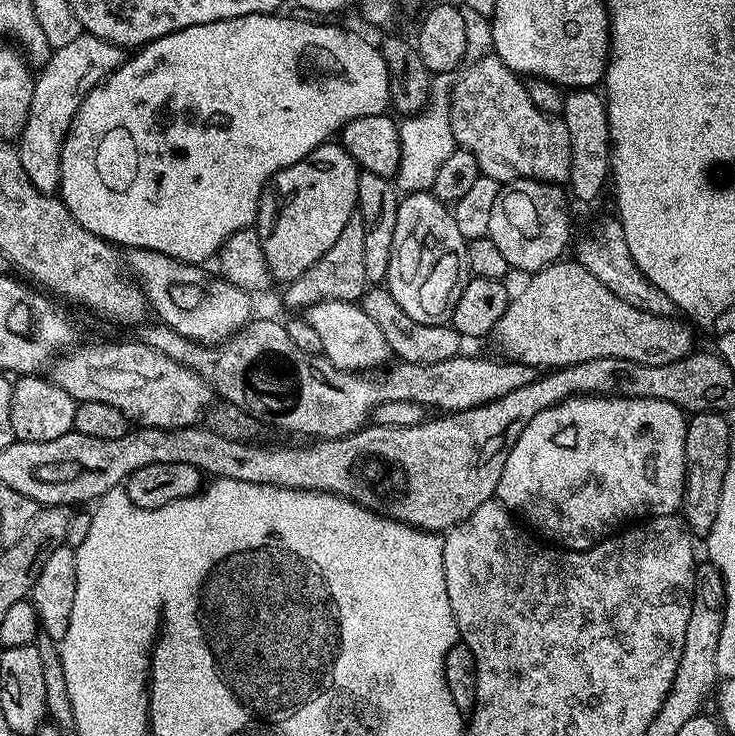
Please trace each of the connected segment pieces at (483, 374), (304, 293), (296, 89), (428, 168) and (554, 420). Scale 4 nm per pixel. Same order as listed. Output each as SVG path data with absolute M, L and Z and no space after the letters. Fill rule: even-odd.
M259 318L253 319L235 336L222 340L219 344L199 344L198 341L186 338L173 328L167 328L159 322L149 323L144 330L143 343L166 354L166 358L174 358L174 362L197 372L221 401L246 410L251 416L258 418L261 425L268 427L269 424L272 428L281 428L284 432L297 432L300 436L308 436L304 438L316 440L337 440L365 427L369 423L372 411L382 402L414 402L424 405L428 410L440 408L436 410L444 414L461 412L494 402L506 394L513 393L514 390L521 389L522 386L530 386L530 382L534 382L538 375L537 369L530 364L517 364L507 358L483 360L480 356L467 356L467 354L446 358L446 362L429 364L396 362L387 370L380 370L375 374L347 372L338 370L338 366L334 366L322 354L315 356L298 350L283 323Z
M358 214L352 215L350 222L346 222L346 227L342 234L338 234L338 239L306 274L298 274L289 284L283 285L284 304L288 308L300 308L307 310L320 302L356 302L368 291L370 285L366 278L364 269L363 249L366 239L366 226Z
M250 14L249 16L239 16L238 18L230 18L229 20L219 20L218 22L206 22L198 26L186 26L177 32L171 32L165 36L158 37L157 40L151 40L149 44L143 45L135 54L129 55L119 68L115 68L105 80L103 80L97 88L90 90L90 94L86 94L86 98L82 102L82 106L78 106L78 110L72 119L70 130L64 139L64 145L60 151L60 186L58 195L64 201L65 206L70 210L70 214L82 227L90 230L90 234L101 236L113 246L119 246L124 250L133 248L145 248L146 250L156 250L158 254L168 254L170 258L178 258L187 264L203 265L204 260L208 260L217 255L220 247L230 238L230 234L234 234L243 228L250 228L255 225L256 212L260 208L260 199L264 193L264 188L268 185L274 174L278 174L284 168L294 166L294 162L298 162L302 158L306 158L306 154L310 154L318 147L319 144L327 144L333 139L332 136L339 133L350 122L354 122L354 118L366 118L367 116L383 116L390 108L390 74L388 67L384 61L384 55L381 54L379 47L368 40L363 40L356 32L347 32L344 28L335 28L334 25L328 24L332 22L320 22L324 24L311 24L308 20L295 20L292 16L280 16L284 14Z
M435 73L431 82L431 93L428 95L428 105L424 111L399 121L402 162L398 162L394 177L397 193L429 191L442 162L446 162L446 158L450 158L450 154L458 146L451 132L452 89L455 81L453 73Z
M571 396L569 400L564 400L553 408L542 410L542 414L534 414L534 418L530 418L526 430L522 430L518 442L514 442L514 446L508 451L506 466L502 470L502 478L496 487L495 499L509 512L519 517L529 529L537 528L537 530L532 530L539 533L545 541L570 552L585 552L588 548L599 544L600 541L607 540L610 534L615 533L617 529L629 522L643 522L654 516L671 516L681 511L684 503L684 477L686 475L684 443L687 425L686 413L678 406L674 406L674 402L666 402L658 398L630 398L629 396Z

